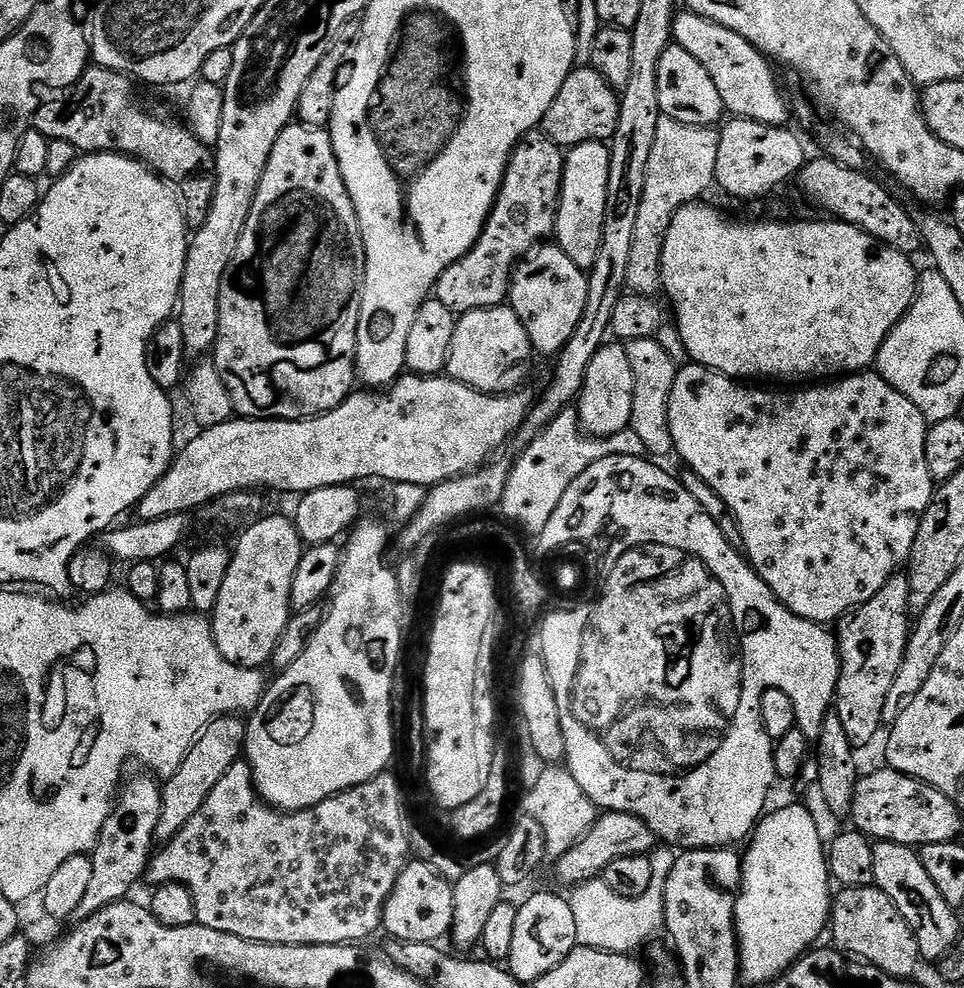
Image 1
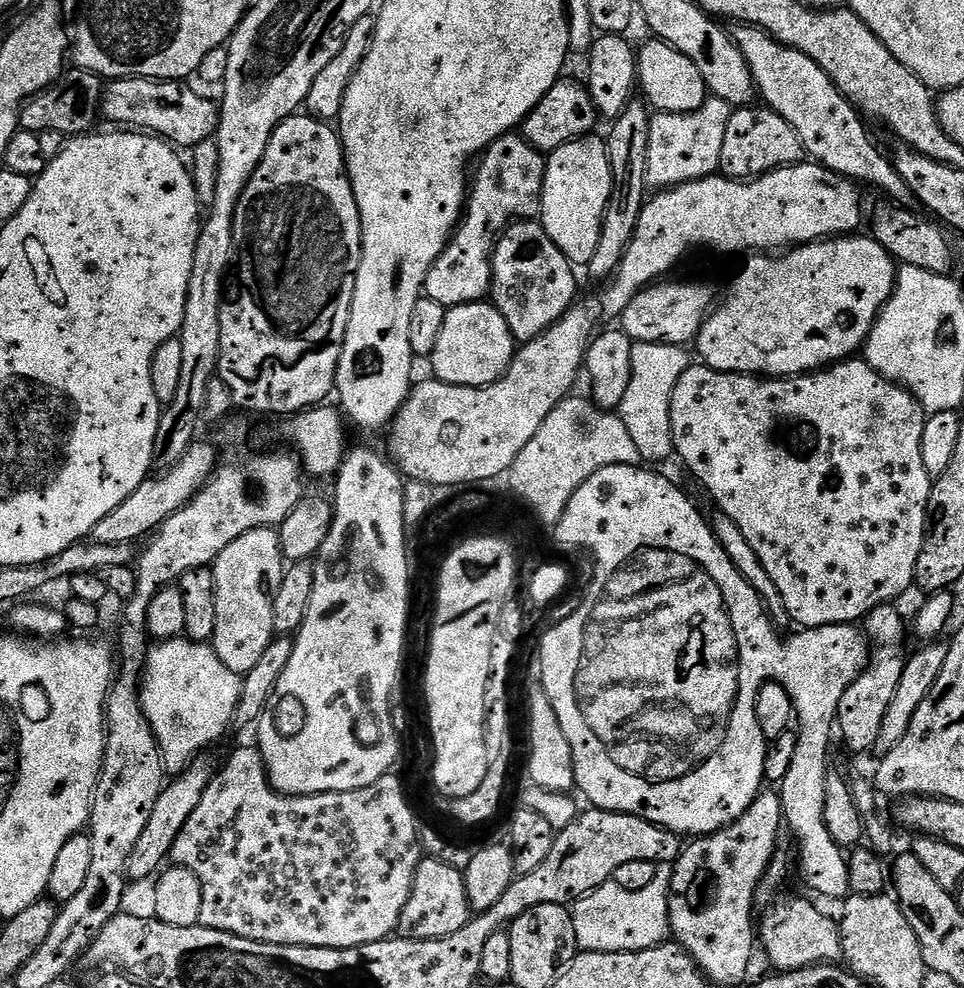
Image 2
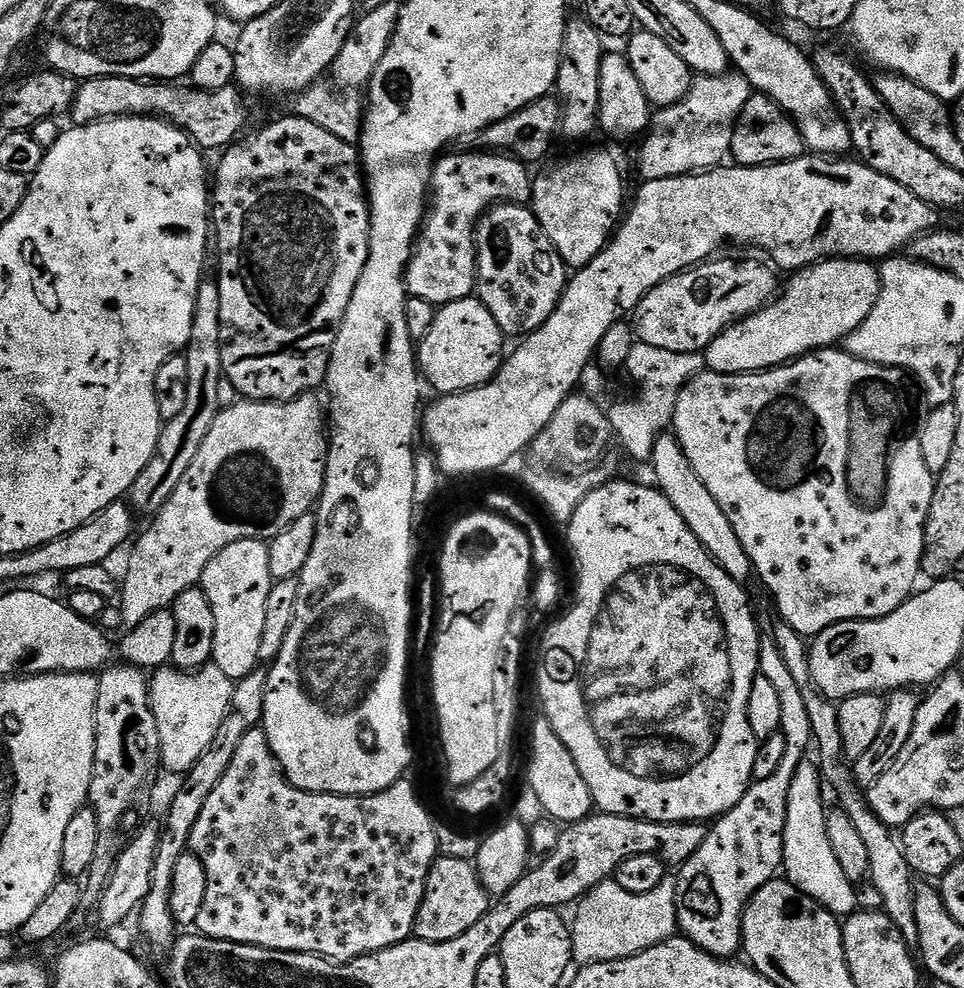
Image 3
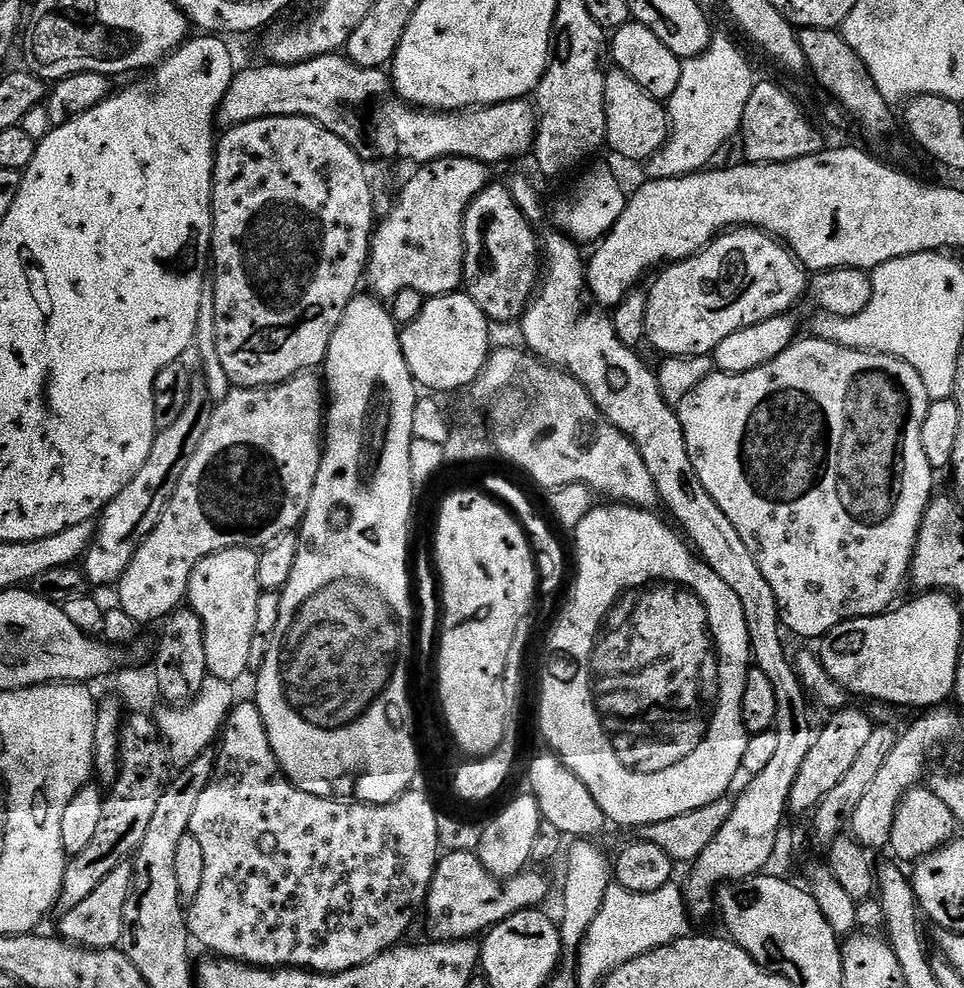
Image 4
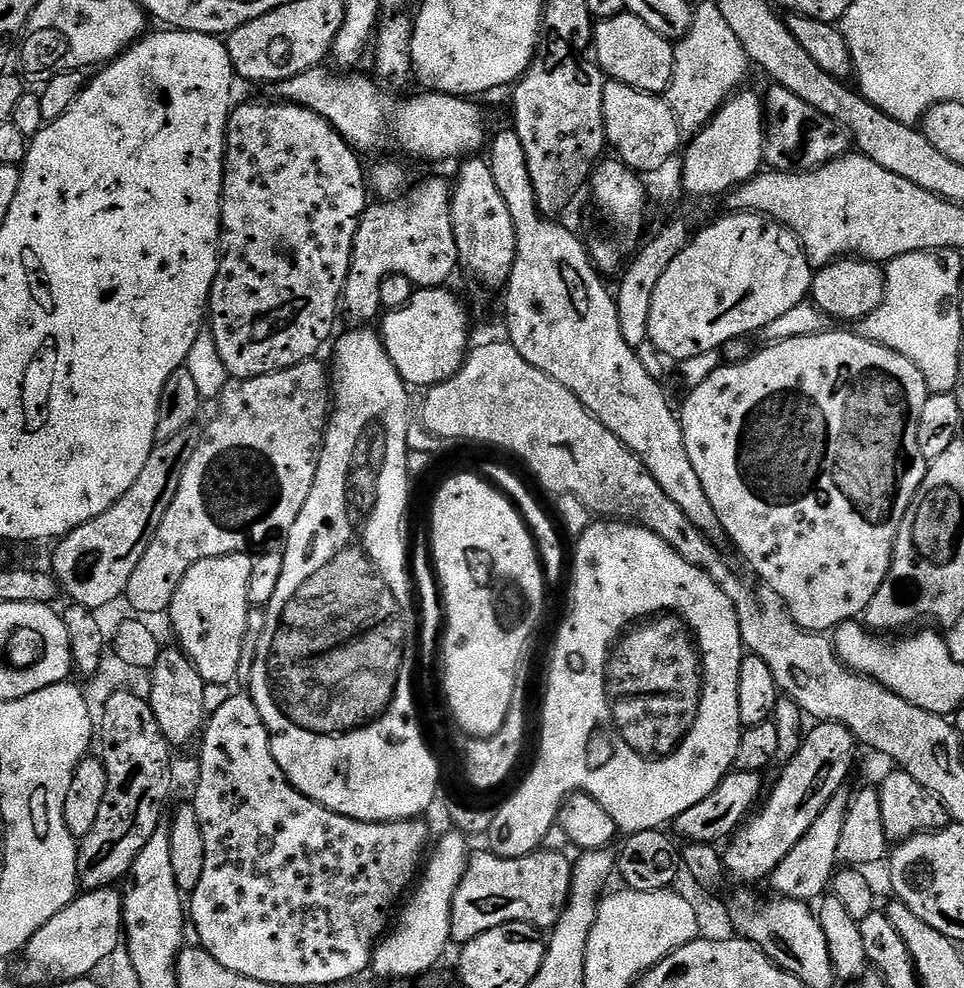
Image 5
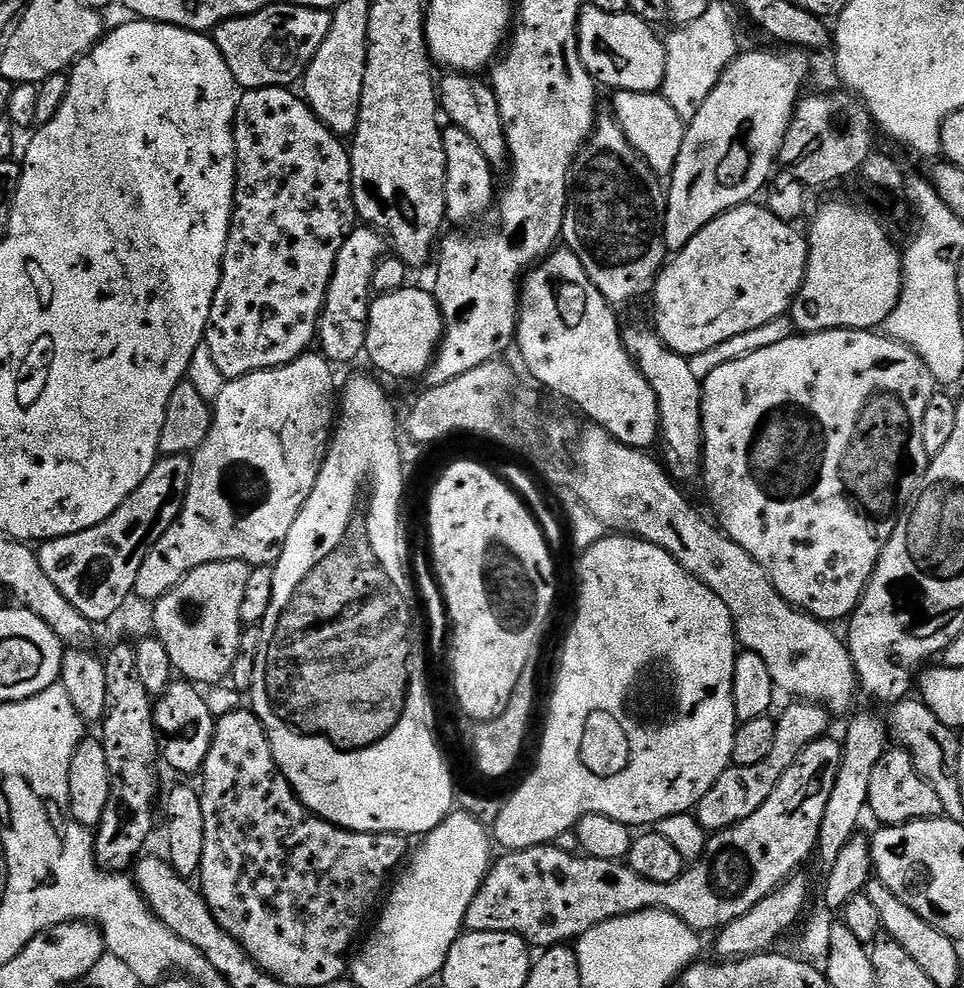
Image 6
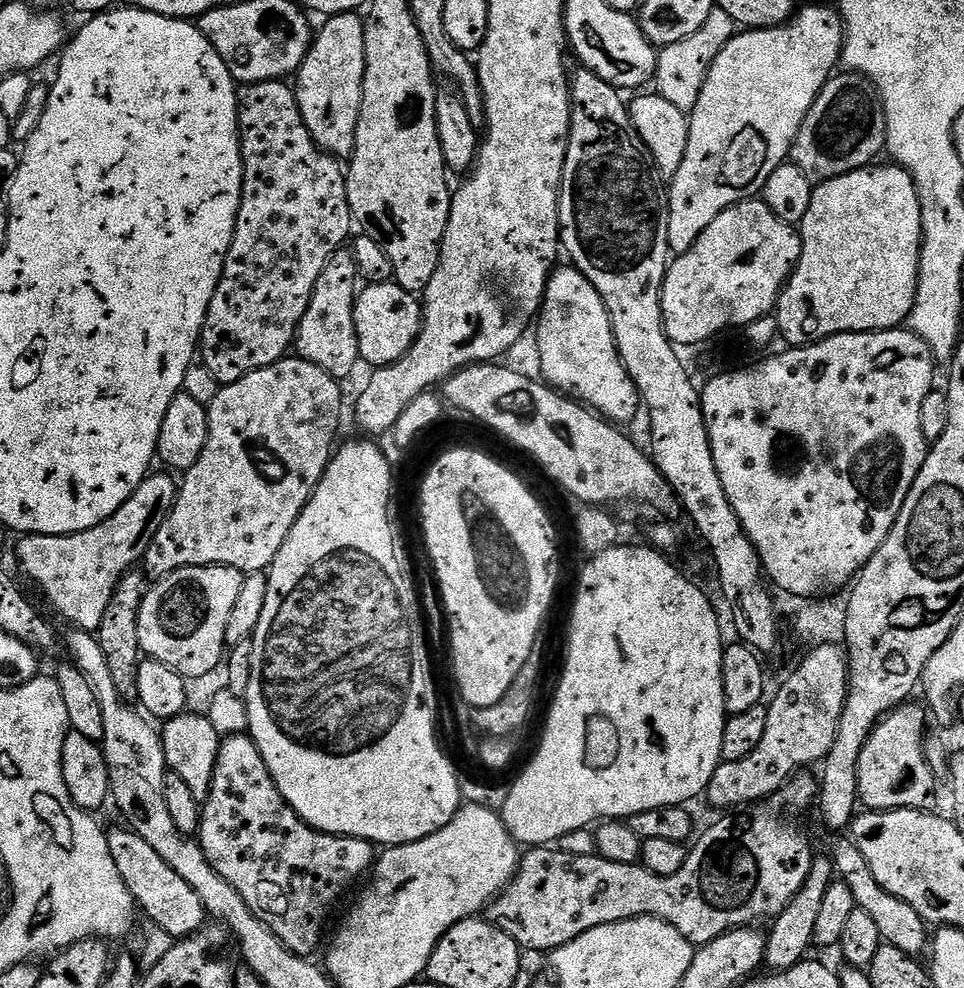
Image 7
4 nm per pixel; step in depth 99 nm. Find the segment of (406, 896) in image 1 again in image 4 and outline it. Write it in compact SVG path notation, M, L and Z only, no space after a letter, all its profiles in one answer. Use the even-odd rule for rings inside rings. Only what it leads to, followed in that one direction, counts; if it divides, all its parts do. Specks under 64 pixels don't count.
M444 852L428 887L426 913L428 912L428 930L432 934L431 939L436 942L472 940L476 935L479 937L487 933L495 924L501 924L507 916L525 912L527 908L540 908L548 896L548 880L540 872L543 871L525 870L516 876L501 878L486 870L486 866L482 866L476 852Z

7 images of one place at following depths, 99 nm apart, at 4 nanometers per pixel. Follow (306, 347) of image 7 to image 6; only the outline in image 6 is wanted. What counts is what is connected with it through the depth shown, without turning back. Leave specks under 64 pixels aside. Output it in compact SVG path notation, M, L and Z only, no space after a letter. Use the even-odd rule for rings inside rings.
M371 226L353 227L352 233L342 242L342 250L338 250L338 258L334 266L334 274L330 278L330 286L326 290L324 309L320 311L320 325L316 328L318 348L325 360L333 365L348 364L351 360L361 359L364 352L364 329L368 327L368 306L373 295L372 275L376 265L386 255L386 241L375 228Z

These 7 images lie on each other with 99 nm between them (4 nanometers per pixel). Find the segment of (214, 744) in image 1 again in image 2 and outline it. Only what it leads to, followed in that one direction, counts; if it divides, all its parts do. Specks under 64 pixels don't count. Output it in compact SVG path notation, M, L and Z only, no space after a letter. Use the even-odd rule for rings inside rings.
M201 754L188 763L188 767L173 779L176 781L173 784L171 781L160 793L158 802L154 802L150 822L146 822L146 830L142 830L138 842L134 842L134 850L130 850L126 873L129 881L144 880L147 876L155 877L165 867L166 861L172 854L174 838L178 838L178 834L182 834L182 826L186 826L186 818L190 818L190 814L194 814L198 802L202 802L202 794L206 794L206 786L210 786L212 777L216 775L217 771L217 765L212 765L208 754Z

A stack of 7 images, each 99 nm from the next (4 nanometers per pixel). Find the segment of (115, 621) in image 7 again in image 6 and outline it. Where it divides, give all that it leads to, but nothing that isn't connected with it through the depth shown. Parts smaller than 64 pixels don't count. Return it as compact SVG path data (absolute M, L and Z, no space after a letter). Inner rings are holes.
M116 642L116 645L109 650L108 653L103 653L102 659L104 661L104 669L106 670L106 710L104 711L104 719L102 727L104 727L104 736L102 735L102 743L106 750L106 766L110 766L110 778L112 785L110 786L110 802L106 802L106 810L100 819L100 825L94 830L94 847L96 850L96 863L106 872L115 872L117 874L123 873L125 870L131 869L135 865L138 857L145 851L144 843L152 836L152 803L157 803L158 792L156 796L156 772L152 769L152 763L158 760L158 733L156 730L156 723L152 717L152 710L154 707L154 700L146 690L146 686L142 684L142 679L138 678L137 661L135 658L135 647L128 642Z

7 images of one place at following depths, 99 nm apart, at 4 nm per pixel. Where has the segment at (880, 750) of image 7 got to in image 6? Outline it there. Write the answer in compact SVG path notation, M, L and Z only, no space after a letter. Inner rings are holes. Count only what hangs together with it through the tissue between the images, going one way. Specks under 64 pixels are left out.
M899 746L885 750L870 773L867 811L871 815L873 812L884 826L905 824L911 820L939 820L944 816L944 807L938 794L934 794L932 787L916 773L916 767L908 752Z

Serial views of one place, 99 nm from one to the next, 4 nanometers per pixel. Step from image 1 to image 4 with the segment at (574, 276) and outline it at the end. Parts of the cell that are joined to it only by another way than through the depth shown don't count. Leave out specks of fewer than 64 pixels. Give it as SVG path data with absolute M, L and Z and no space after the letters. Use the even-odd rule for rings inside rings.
M489 183L470 202L464 212L464 283L463 291L488 316L489 321L508 324L519 321L532 297L536 295L538 281L542 276L542 244L538 239L538 232L534 229L533 221L524 217L524 211L514 202L507 187L503 183Z

